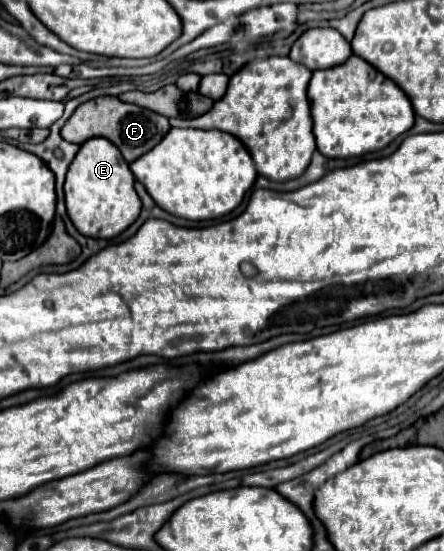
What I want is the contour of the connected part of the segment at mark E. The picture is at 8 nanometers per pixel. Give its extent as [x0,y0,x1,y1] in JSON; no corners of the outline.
[64,137,142,239]

